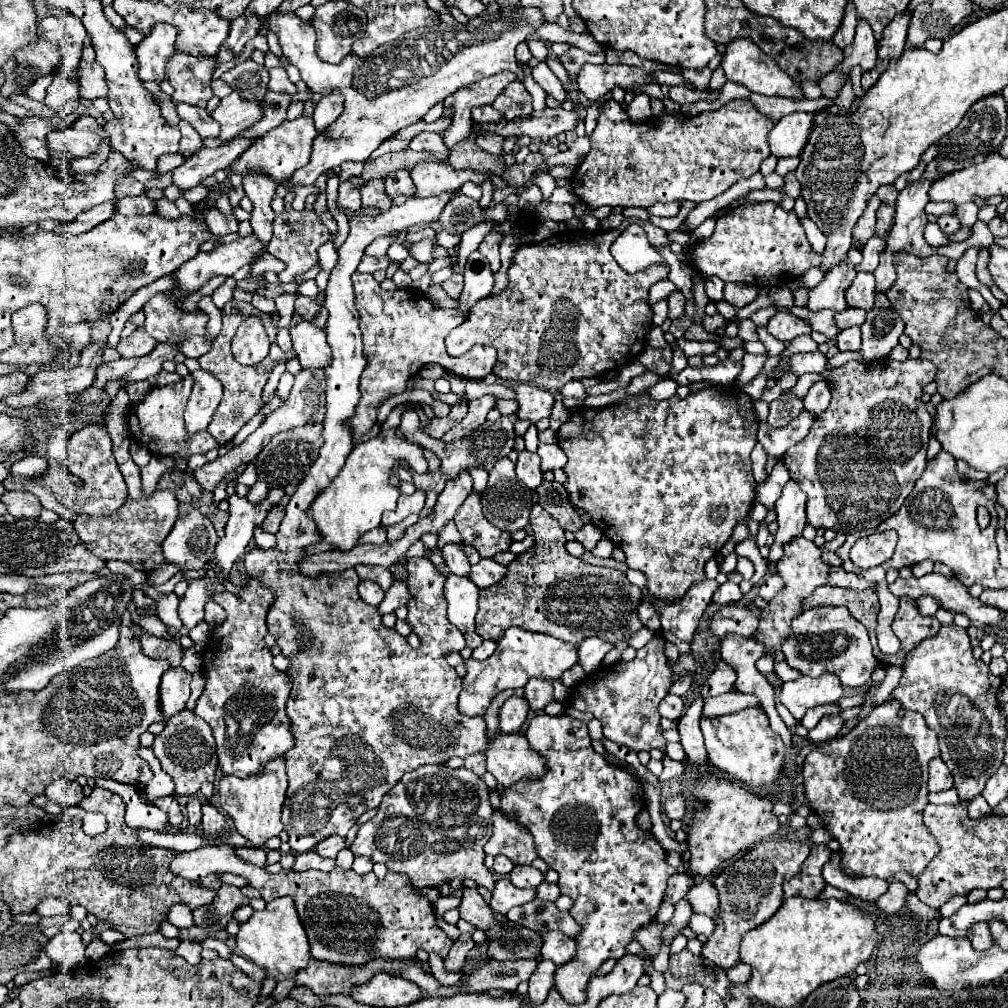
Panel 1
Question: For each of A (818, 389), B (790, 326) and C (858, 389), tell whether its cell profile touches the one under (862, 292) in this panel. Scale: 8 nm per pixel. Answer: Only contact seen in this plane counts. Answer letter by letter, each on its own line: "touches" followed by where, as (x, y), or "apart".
A: apart
B: apart
C: apart

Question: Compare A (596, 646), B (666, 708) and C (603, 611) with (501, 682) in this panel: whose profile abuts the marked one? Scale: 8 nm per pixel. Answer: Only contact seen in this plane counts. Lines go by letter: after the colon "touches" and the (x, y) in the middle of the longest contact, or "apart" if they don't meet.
A: touches (577, 654)
B: apart
C: touches (538, 632)

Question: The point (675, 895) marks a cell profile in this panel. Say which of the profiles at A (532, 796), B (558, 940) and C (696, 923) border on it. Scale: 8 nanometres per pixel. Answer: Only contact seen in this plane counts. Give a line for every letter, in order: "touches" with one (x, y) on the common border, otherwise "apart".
A: touches (666, 883)
B: apart
C: apart

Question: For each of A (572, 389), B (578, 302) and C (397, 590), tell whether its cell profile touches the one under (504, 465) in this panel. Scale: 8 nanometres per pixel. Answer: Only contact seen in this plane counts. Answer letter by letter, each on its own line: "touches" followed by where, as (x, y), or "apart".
A: apart
B: apart
C: apart

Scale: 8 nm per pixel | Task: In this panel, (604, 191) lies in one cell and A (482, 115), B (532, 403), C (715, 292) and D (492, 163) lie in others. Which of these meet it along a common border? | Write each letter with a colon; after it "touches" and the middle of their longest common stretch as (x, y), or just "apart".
A: apart
B: apart
C: apart
D: apart

